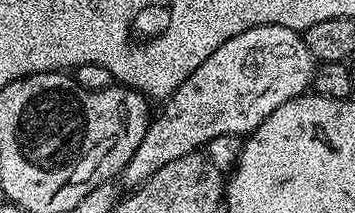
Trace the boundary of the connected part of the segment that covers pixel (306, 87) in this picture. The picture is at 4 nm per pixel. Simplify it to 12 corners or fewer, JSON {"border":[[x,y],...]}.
{"border":[[255,26],[149,121],[123,180],[244,137],[310,91],[302,33]]}

